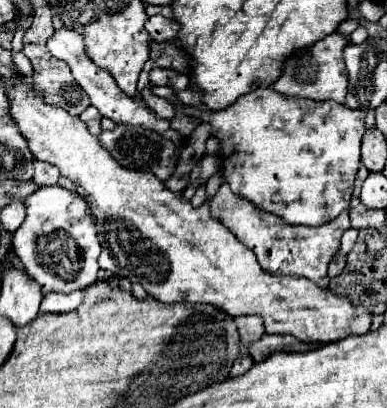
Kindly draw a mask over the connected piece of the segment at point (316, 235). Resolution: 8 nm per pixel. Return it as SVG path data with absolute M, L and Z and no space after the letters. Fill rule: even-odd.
M223 183L219 191L213 197L207 197L211 205L211 215L219 219L239 241L243 241L255 255L259 265L271 273L271 275L297 275L307 277L315 285L327 289L329 277L327 277L327 265L333 259L333 255L339 251L339 241L343 231L347 231L349 225L349 211L343 211L339 217L319 225L319 227L305 227L305 225L285 225L281 219L273 217L271 213L257 209L251 201L233 195L229 185Z

